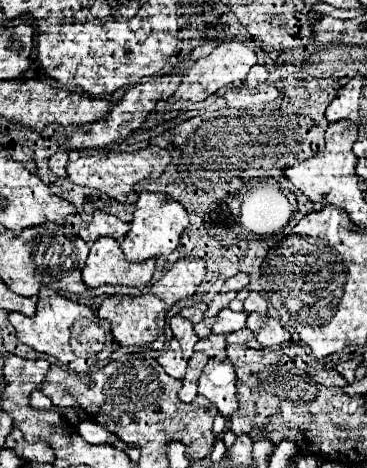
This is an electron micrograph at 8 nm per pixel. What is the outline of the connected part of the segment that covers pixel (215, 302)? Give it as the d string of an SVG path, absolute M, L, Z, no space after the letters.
M218 293L214 299L212 299L212 303L208 305L208 311L206 311L206 317L214 317L214 315L218 315L218 311L220 309L224 309L224 307L228 307L228 303L232 301L236 297L236 293Z

